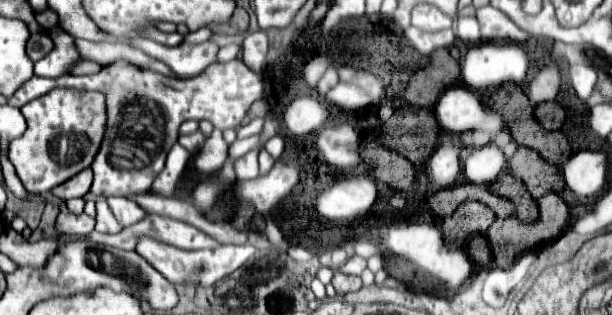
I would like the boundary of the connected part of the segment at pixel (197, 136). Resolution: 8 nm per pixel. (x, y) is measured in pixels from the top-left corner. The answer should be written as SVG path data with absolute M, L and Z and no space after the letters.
M197 130L193 134L187 134L187 136L179 136L179 144L185 146L191 154L195 154L197 150L201 150L201 146L205 144L205 140L207 140L207 136L201 130Z

